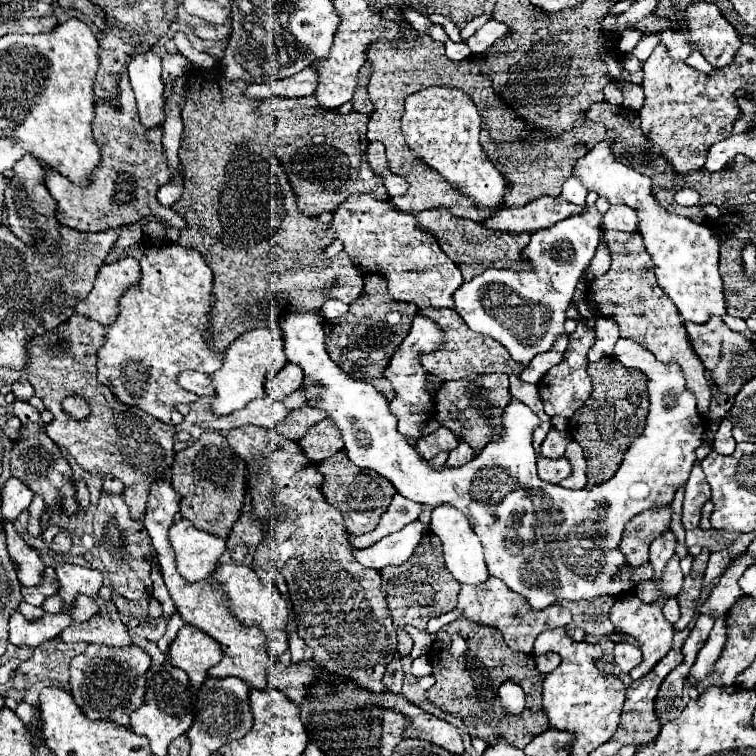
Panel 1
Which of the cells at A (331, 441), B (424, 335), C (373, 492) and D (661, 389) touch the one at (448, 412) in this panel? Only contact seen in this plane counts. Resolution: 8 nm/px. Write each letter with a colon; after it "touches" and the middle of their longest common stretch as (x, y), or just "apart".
A: apart
B: touches (435, 403)
C: apart
D: touches (498, 426)

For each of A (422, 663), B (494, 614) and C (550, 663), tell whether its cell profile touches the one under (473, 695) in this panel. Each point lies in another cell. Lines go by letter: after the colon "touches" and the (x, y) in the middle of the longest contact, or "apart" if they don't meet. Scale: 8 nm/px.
A: touches (430, 664)
B: touches (499, 631)
C: touches (537, 667)

